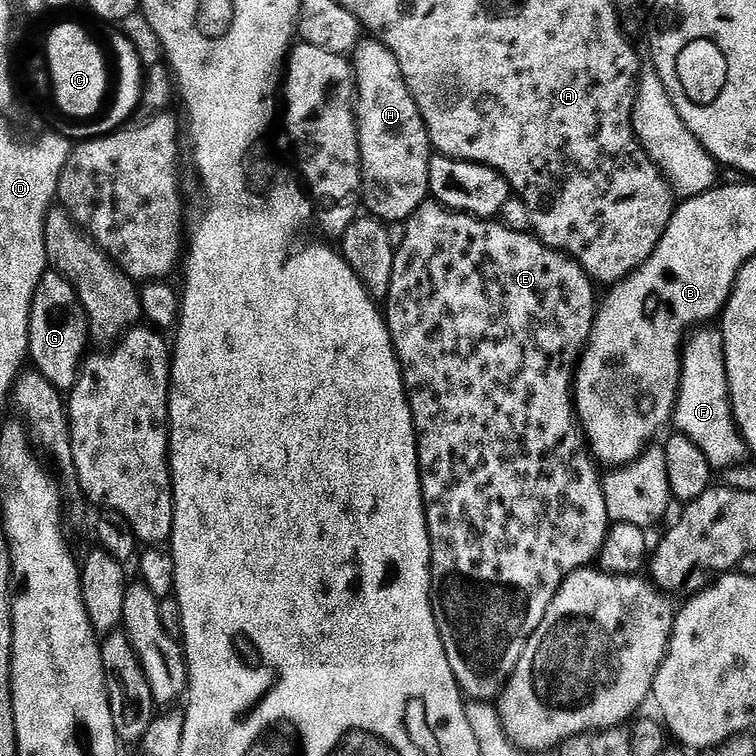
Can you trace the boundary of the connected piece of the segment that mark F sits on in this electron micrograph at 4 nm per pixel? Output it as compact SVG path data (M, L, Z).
M704 326L693 331L683 345L674 425L679 435L690 438L690 442L694 442L694 446L706 454L706 462L710 462L714 470L723 470L745 463L750 453L732 414L732 397L728 394L728 371L724 357L724 334L719 327L712 327L716 326Z

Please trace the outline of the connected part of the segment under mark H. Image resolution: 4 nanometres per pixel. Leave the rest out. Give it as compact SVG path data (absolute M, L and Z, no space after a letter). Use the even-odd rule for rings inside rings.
M368 38L355 49L355 115L356 125L359 128L360 164L363 168L362 197L369 213L377 220L387 222L396 216L401 222L407 222L418 210L418 206L429 199L430 193L424 188L424 168L430 170L430 162L434 155L432 144L424 144L425 132L420 132L420 124L424 120L416 120L419 112L406 82L402 78L402 70L398 66L398 58L390 54L387 44L381 44L379 39ZM388 152L396 152L396 160L388 160ZM404 184L412 184L416 192L408 192Z

